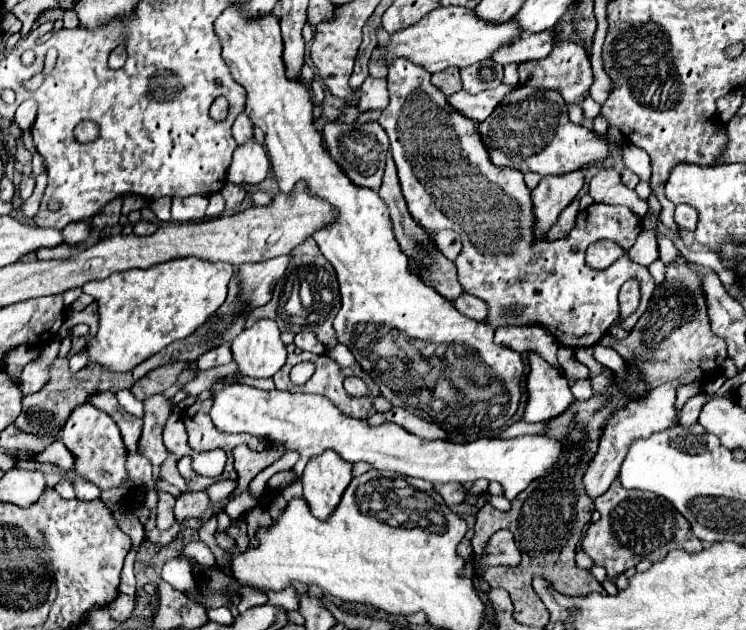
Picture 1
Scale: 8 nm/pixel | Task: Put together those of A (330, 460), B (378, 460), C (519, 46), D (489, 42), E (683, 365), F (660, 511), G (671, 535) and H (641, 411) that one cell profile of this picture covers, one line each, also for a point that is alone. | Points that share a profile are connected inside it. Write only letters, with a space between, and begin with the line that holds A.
A
B
C
D
E
F G
H

